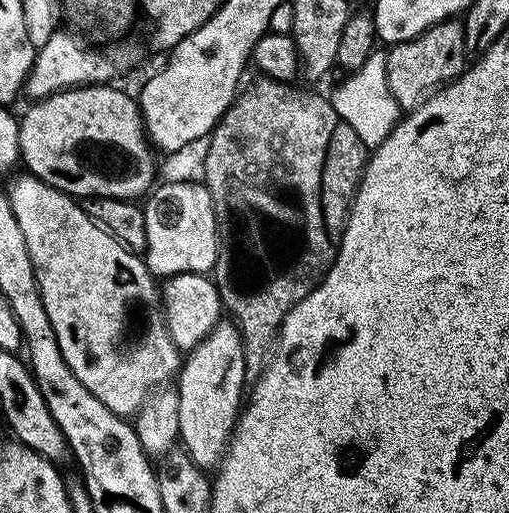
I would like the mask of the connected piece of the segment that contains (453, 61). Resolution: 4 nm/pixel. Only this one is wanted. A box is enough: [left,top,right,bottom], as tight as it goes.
[385,20,467,112]

